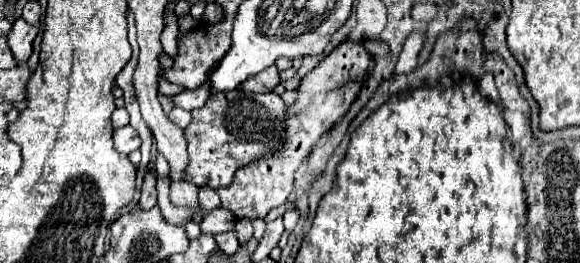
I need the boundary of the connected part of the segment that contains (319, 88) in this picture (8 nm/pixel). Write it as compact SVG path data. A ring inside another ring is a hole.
M345 40L339 44L317 68L313 68L299 86L299 96L295 104L289 106L289 114L285 118L287 132L281 142L281 150L259 160L251 166L241 168L235 174L235 180L227 188L219 188L217 194L221 198L221 206L231 210L237 218L265 218L271 208L277 208L287 202L293 188L293 174L303 162L303 158L311 152L315 142L323 132L333 128L349 110L353 100L357 98L365 76L369 72L371 54L365 48L363 40Z

